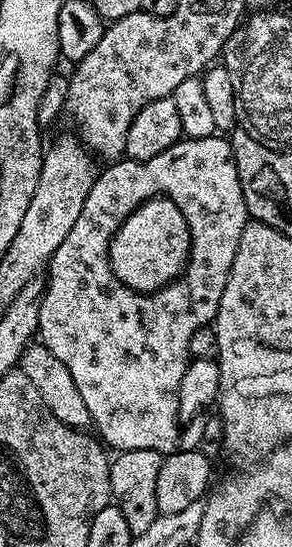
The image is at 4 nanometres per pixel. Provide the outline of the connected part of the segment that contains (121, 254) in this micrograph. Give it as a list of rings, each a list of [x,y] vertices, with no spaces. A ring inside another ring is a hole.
[[[157,197],[141,204],[110,239],[109,263],[120,281],[136,292],[155,292],[172,283],[188,267],[190,228],[170,199]]]

